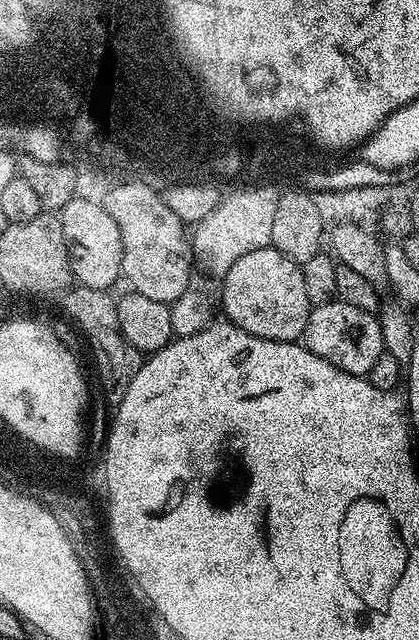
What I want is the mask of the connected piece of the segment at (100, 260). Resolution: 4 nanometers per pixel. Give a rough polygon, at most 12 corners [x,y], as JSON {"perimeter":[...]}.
{"perimeter":[[102,202],[59,211],[78,286],[122,276],[123,239]]}

